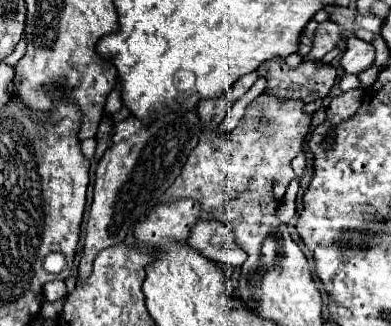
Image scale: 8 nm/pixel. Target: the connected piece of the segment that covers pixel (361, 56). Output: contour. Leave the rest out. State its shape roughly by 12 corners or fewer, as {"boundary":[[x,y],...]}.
{"boundary":[[345,39],[341,65],[357,75],[375,61],[371,43]]}

